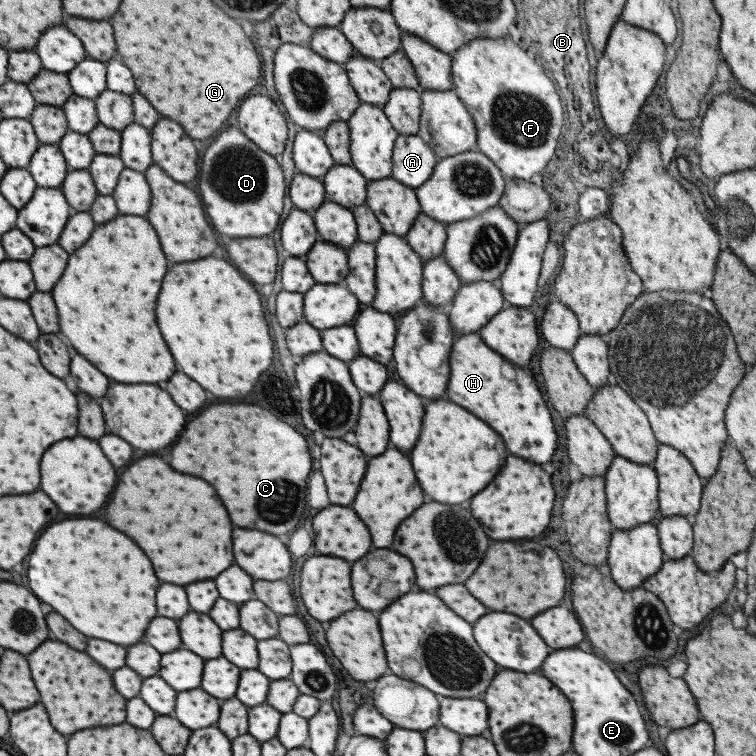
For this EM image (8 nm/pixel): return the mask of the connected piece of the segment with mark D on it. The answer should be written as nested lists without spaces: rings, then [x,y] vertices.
[[[227,128],[203,152],[199,164],[199,198],[209,224],[231,238],[258,238],[273,232],[283,212],[285,182],[279,160],[247,140],[239,130]]]

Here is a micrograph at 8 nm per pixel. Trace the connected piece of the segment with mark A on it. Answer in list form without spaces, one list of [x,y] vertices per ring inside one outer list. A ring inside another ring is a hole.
[[[398,134],[393,143],[391,160],[390,178],[415,190],[430,178],[439,159],[419,136]]]

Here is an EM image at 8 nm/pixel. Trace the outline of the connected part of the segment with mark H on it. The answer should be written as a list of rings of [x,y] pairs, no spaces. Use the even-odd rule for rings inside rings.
[[[467,334],[459,340],[455,337],[454,340],[449,354],[451,372],[445,390],[447,400],[467,408],[467,412],[491,426],[501,436],[511,454],[535,464],[549,462],[555,452],[557,438],[549,410],[545,408],[531,376],[499,358],[499,354],[489,350],[477,334]]]

